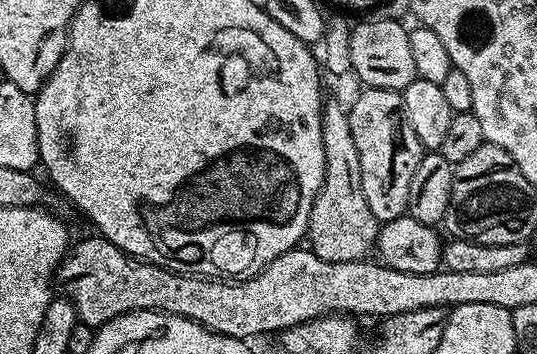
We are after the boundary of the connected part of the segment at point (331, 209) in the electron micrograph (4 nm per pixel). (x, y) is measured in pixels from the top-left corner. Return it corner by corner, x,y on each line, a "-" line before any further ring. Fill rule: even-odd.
327,103
322,110
322,137
324,138
324,180
316,194
316,202
312,202
312,214
306,227
308,247
316,254
316,258
324,258
324,262
352,262
365,260
375,251
378,243
380,221
368,210
368,198
364,198
362,179
360,178
360,154
356,154
356,142
352,142
352,126
350,113
345,107

